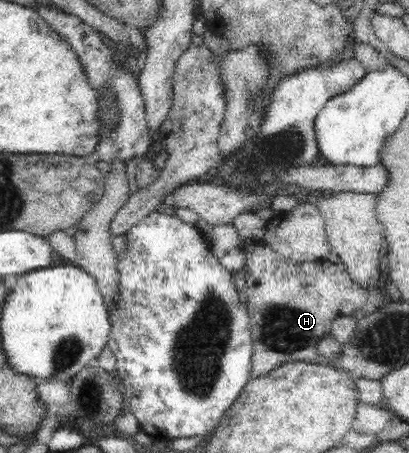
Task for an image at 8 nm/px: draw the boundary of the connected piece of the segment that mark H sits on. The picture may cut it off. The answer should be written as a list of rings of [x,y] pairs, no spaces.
[[[266,243],[243,244],[239,249],[247,259],[246,304],[254,351],[252,377],[265,375],[280,365],[317,363],[318,344],[331,335],[331,321],[337,317],[359,319],[384,305],[384,296],[376,287],[361,289],[347,276],[345,266],[331,265],[326,258],[313,262],[295,262],[275,253]]]

